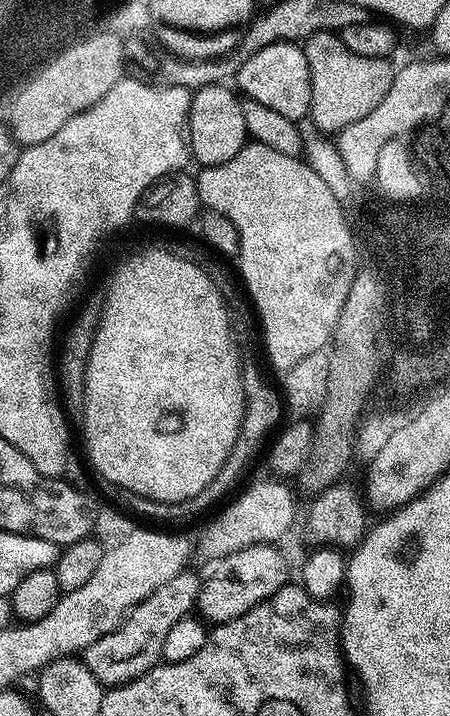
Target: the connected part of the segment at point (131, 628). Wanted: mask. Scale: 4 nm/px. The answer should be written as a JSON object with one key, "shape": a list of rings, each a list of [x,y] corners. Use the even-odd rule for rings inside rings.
{"shape":[[[192,570],[179,572],[170,578],[170,582],[158,586],[154,594],[147,596],[120,621],[120,627],[84,649],[82,659],[88,669],[100,677],[101,684],[115,686],[129,684],[134,678],[155,668],[164,655],[166,634],[170,634],[174,622],[189,615],[197,607],[201,587],[201,577],[196,577]]]}

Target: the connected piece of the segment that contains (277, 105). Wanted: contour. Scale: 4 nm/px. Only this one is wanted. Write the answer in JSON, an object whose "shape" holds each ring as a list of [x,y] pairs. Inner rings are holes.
{"shape":[[[299,43],[271,44],[266,46],[266,50],[258,50],[254,58],[250,58],[237,70],[234,84],[248,100],[262,103],[267,109],[273,109],[285,118],[300,122],[303,116],[305,119],[312,111],[310,66]]]}

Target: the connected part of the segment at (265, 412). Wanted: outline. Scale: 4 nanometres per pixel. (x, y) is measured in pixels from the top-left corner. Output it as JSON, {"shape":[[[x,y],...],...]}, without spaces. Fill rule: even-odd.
{"shape":[[[248,364],[248,396],[244,399],[244,417],[242,418],[240,433],[230,450],[230,454],[226,458],[226,462],[222,462],[222,466],[214,479],[206,482],[206,486],[202,486],[202,490],[198,490],[198,494],[194,494],[194,498],[186,498],[181,504],[163,504],[157,500],[146,498],[142,494],[134,494],[125,488],[113,487],[107,489],[109,498],[113,500],[109,501],[113,505],[127,510],[133,517],[135,517],[134,515],[149,516],[152,520],[161,520],[164,523],[161,525],[164,526],[176,526],[172,524],[180,524],[183,520],[192,520],[195,516],[200,516],[203,512],[210,511],[219,500],[222,500],[221,502],[227,501],[229,499],[228,491],[239,482],[240,475],[244,472],[244,467],[259,454],[260,447],[264,444],[264,439],[268,435],[270,435],[269,437],[273,435],[272,427],[280,420],[280,404],[282,406],[281,393],[276,393],[263,380],[260,364],[257,364],[254,368],[252,368],[252,365],[254,364]],[[126,508],[129,508],[129,510]]]}

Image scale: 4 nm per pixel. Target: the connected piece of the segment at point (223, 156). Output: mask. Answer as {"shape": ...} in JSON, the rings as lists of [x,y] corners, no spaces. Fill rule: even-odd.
{"shape":[[[223,84],[197,88],[192,92],[186,125],[186,143],[191,159],[195,163],[197,160],[197,165],[209,168],[222,162],[230,162],[230,158],[234,158],[234,154],[238,154],[238,150],[242,150],[245,144],[249,143],[243,110],[241,97],[231,87]]]}

